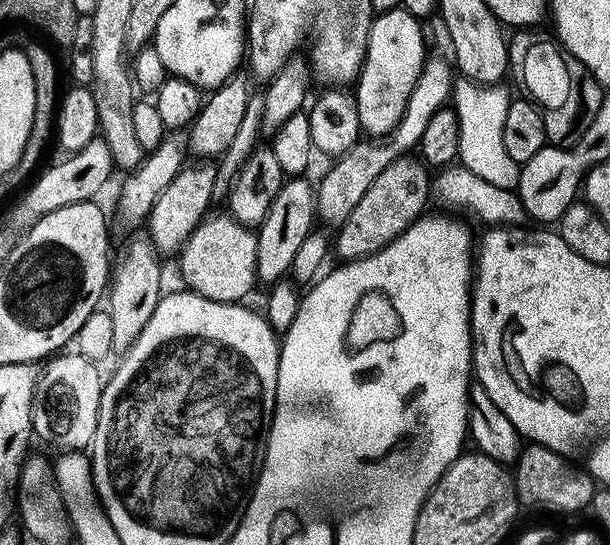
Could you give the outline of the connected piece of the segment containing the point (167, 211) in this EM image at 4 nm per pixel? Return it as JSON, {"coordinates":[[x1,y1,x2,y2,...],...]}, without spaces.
{"coordinates":[[192,164,186,165,165,186,163,193,157,197,151,208,147,219,147,237,157,249,158,255,165,254,180,255,185,241,193,234,194,228,203,221,209,206,209,197,214,197,213,185,217,179,217,167,213,164]]}

